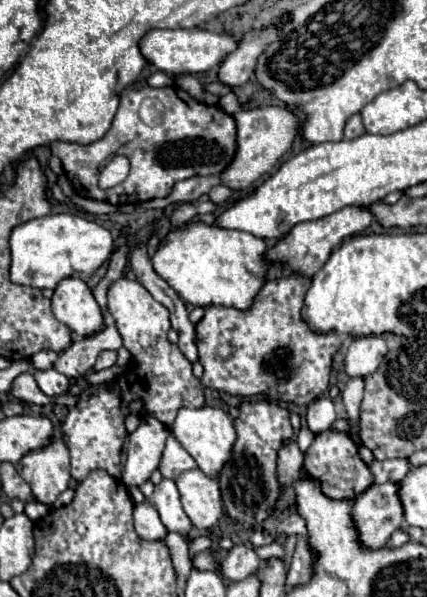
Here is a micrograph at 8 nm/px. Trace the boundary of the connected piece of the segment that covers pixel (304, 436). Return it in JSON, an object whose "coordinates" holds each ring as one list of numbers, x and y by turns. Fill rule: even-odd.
{"coordinates":[[301,427,296,435,296,441,301,451,306,451,314,440,315,435,307,428]]}

